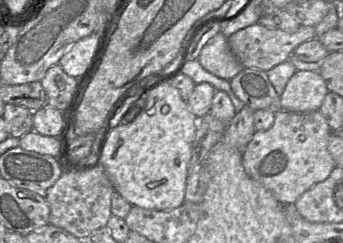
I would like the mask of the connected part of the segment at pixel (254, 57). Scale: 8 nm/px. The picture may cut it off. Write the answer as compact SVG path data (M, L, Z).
M259 23L243 28L228 37L228 44L244 68L268 71L287 61L294 50L303 42L316 38L315 26L300 26L294 32L272 29Z

